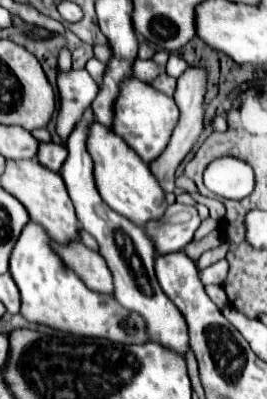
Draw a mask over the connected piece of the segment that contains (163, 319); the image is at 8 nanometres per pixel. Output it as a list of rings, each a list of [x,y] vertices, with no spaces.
[[[87,109],[79,127],[75,127],[75,131],[71,133],[71,139],[67,141],[69,155],[61,167],[61,177],[67,185],[67,193],[69,193],[71,201],[75,205],[79,225],[97,239],[99,253],[103,255],[103,259],[107,259],[107,267],[111,269],[111,275],[113,275],[115,299],[123,307],[143,315],[143,319],[147,321],[147,331],[151,335],[151,341],[157,341],[157,343],[177,351],[179,355],[185,355],[185,351],[189,349],[187,323],[185,323],[183,315],[179,315],[179,309],[175,309],[171,299],[167,299],[167,295],[163,295],[163,291],[157,283],[157,277],[153,271],[155,247],[153,247],[151,239],[147,239],[147,235],[143,235],[143,229],[139,225],[135,225],[127,217],[113,211],[101,199],[101,195],[93,183],[93,161],[91,161],[87,147],[85,147],[87,129],[89,129],[91,121],[93,121],[93,111]]]

